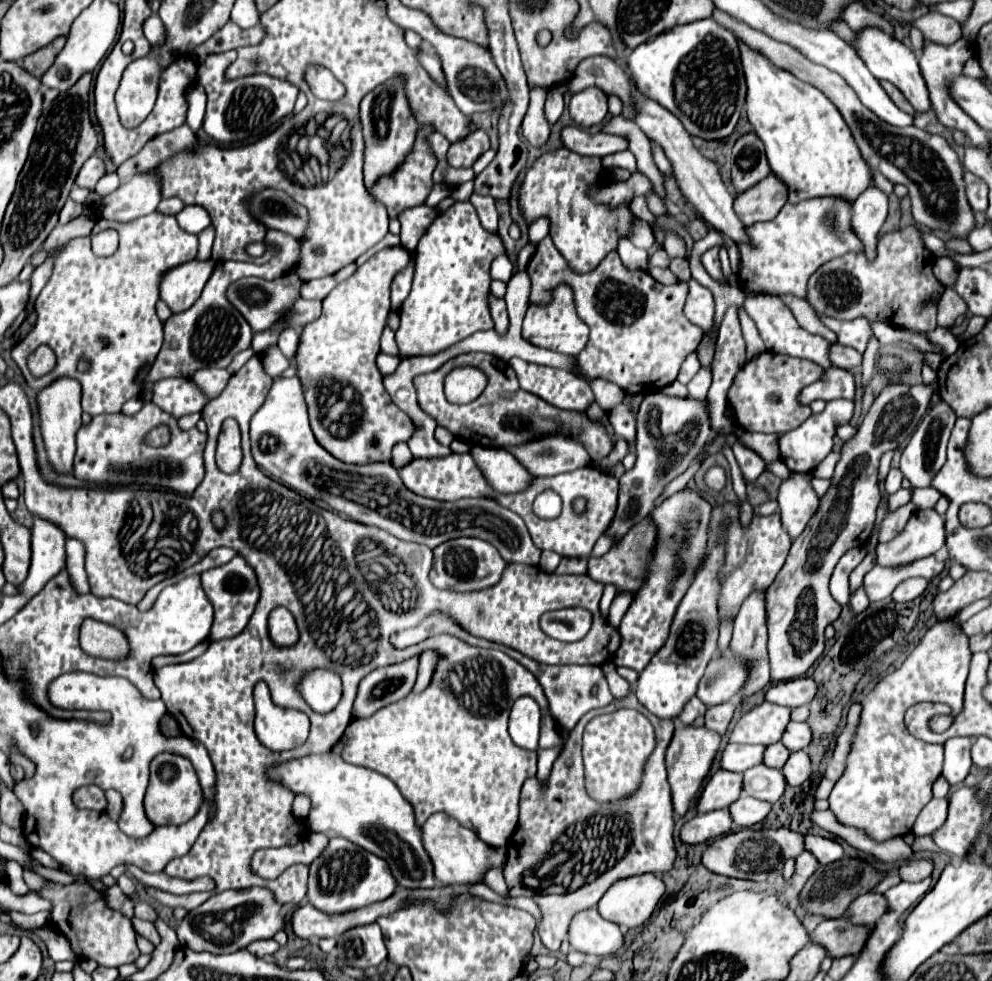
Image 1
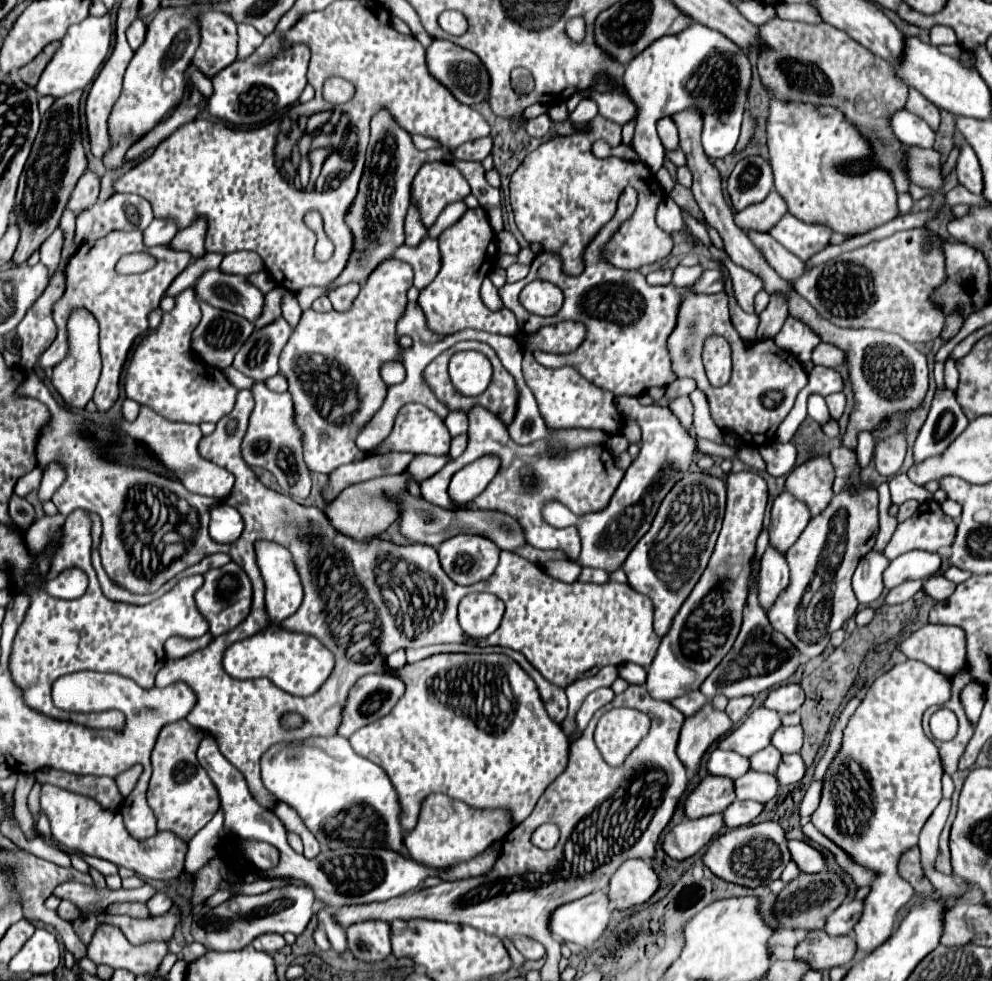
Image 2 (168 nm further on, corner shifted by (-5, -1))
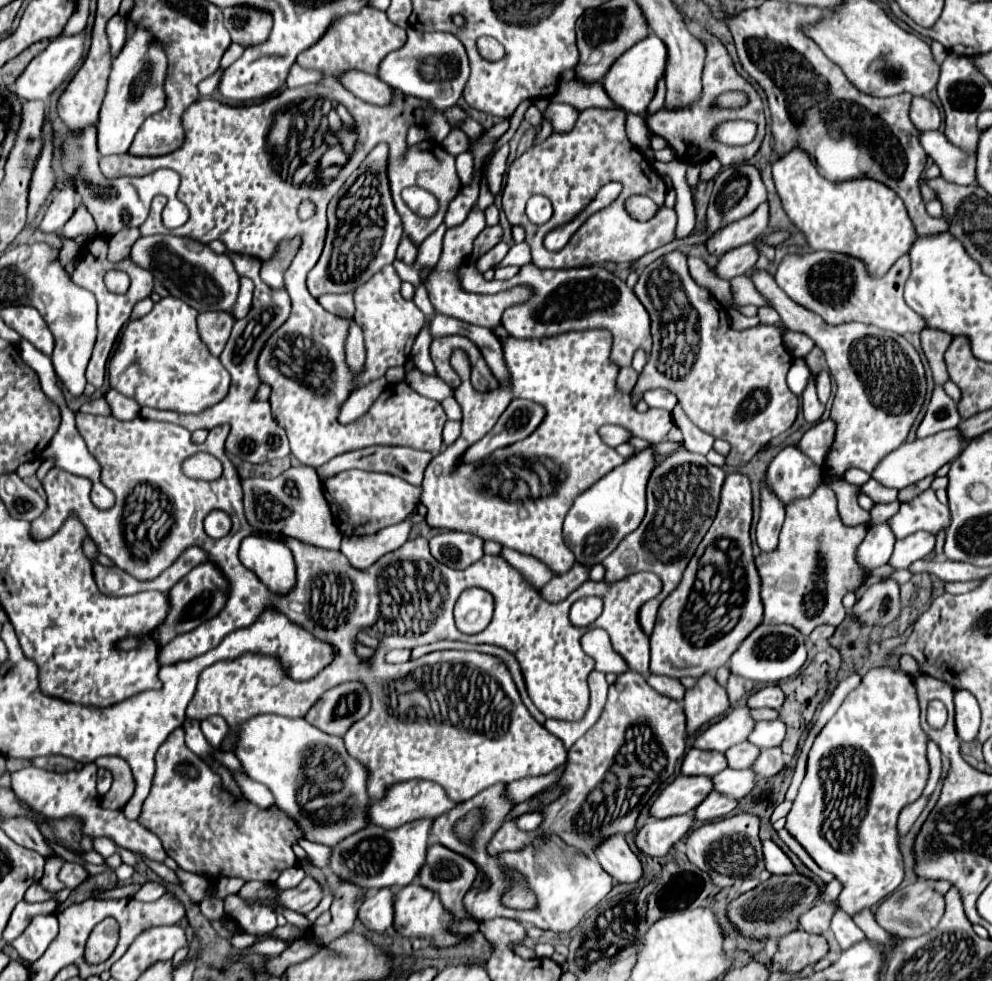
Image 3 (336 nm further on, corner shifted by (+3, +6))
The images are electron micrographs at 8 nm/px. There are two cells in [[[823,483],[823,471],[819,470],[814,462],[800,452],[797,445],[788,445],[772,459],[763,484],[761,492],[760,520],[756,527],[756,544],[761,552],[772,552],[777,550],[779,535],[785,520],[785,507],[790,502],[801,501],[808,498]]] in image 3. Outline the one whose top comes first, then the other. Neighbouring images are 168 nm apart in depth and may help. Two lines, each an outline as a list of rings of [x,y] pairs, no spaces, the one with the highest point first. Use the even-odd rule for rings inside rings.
[[[788,445],[772,459],[764,483],[775,494],[779,502],[785,507],[790,502],[801,501],[801,498],[808,498],[823,483],[823,471],[819,470],[814,462],[800,452],[797,445]]]
[[[760,486],[761,512],[756,527],[756,544],[761,552],[777,550],[779,535],[785,520],[785,506],[781,504],[775,494],[766,486]]]

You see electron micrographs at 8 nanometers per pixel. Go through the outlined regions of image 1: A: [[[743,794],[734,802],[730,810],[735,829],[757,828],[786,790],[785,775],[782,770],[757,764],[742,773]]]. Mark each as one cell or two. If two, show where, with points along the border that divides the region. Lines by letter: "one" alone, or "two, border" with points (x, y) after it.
A: two, border (743, 794), (764, 799), (774, 804)

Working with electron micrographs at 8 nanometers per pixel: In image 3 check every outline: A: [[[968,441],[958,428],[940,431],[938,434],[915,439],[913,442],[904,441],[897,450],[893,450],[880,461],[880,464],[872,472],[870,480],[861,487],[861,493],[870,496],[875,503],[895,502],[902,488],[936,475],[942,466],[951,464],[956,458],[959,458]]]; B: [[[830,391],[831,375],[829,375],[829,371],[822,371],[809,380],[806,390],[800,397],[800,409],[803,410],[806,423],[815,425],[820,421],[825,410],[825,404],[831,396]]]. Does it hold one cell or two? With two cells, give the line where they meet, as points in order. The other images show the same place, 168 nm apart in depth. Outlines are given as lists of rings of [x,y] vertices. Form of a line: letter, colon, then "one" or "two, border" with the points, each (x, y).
A: two, border (871, 477), (873, 476), (881, 483), (898, 491)
B: two, border (814, 377), (817, 398), (824, 405)

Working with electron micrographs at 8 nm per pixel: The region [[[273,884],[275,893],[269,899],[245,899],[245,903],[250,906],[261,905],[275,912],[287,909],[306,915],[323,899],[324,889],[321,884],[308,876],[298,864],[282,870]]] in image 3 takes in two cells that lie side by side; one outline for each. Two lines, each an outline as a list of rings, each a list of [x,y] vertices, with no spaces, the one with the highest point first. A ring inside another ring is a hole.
[[[298,864],[296,866],[292,866],[291,868],[285,868],[280,872],[276,881],[274,881],[274,885],[277,889],[288,889],[292,887],[298,886],[298,883],[306,877],[306,873]]]
[[[306,875],[298,886],[288,889],[277,889],[269,899],[255,898],[245,899],[245,903],[250,906],[261,905],[277,912],[279,909],[292,910],[302,915],[314,910],[322,901],[324,889],[321,884]]]

